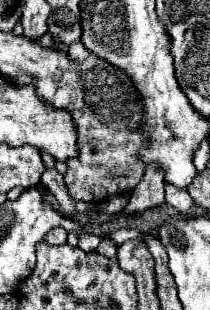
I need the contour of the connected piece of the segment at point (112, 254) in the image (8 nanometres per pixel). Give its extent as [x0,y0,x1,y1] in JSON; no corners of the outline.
[98,236,118,258]

